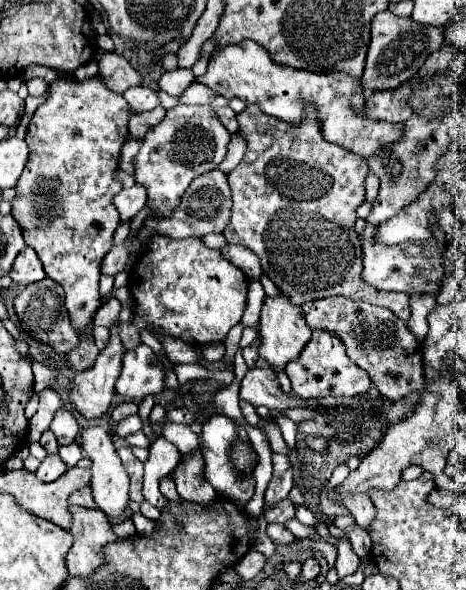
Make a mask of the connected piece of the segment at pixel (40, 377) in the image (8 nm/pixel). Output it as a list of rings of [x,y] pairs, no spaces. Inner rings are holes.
[[[33,360],[33,374],[34,374],[34,392],[39,393],[45,388],[49,388],[53,382],[57,382],[57,374],[53,368],[41,364],[41,362],[35,362]]]

